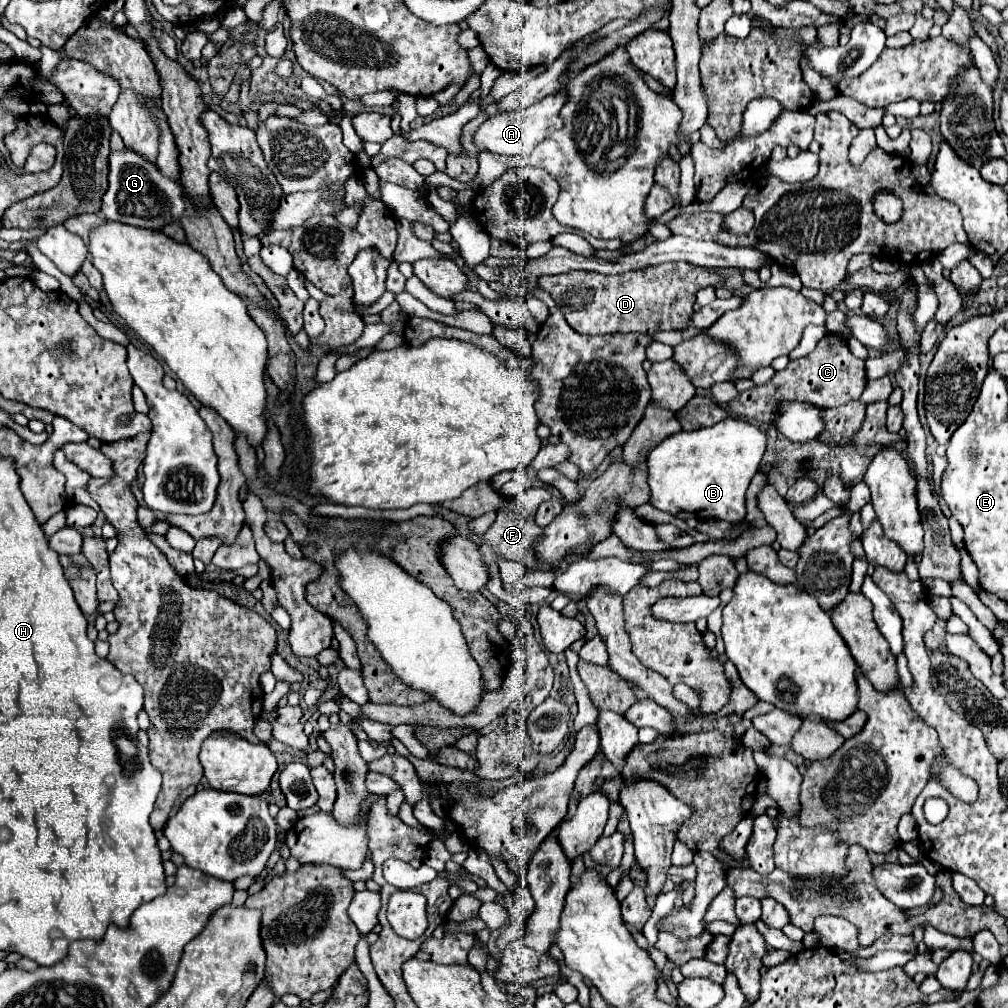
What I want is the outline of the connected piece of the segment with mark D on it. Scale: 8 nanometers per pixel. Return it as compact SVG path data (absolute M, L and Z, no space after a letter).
M685 261L661 263L647 267L643 271L629 271L621 275L601 275L591 271L569 271L563 275L543 275L539 277L541 289L553 295L555 303L561 307L567 323L583 335L605 335L605 333L655 333L655 331L677 331L689 325L689 317L693 315L695 293L703 287L715 287L723 283L725 277L709 271L699 265L689 265Z

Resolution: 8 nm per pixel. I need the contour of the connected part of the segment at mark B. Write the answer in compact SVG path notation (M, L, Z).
M727 417L721 423L697 431L681 431L657 445L649 459L651 505L679 519L721 519L739 523L745 519L745 491L759 469L767 447L765 433L743 419Z

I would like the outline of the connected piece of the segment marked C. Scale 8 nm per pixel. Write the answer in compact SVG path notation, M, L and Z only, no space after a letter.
M827 335L817 343L815 351L797 361L789 361L789 365L783 371L777 371L771 381L743 391L737 399L729 403L729 407L733 415L741 415L759 423L773 423L775 405L779 401L805 401L819 409L841 407L853 399L859 399L865 389L865 383L865 361L853 357L847 343L841 337Z

